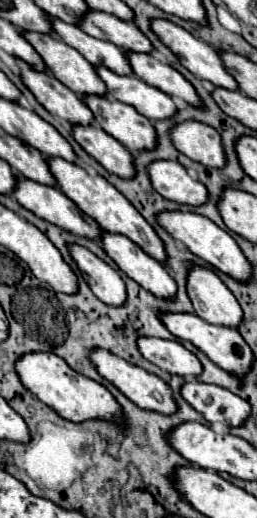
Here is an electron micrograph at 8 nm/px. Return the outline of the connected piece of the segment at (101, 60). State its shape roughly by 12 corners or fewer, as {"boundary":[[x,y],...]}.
{"boundary":[[51,18],[55,34],[93,66],[133,74],[115,44],[87,36],[79,26]]}

